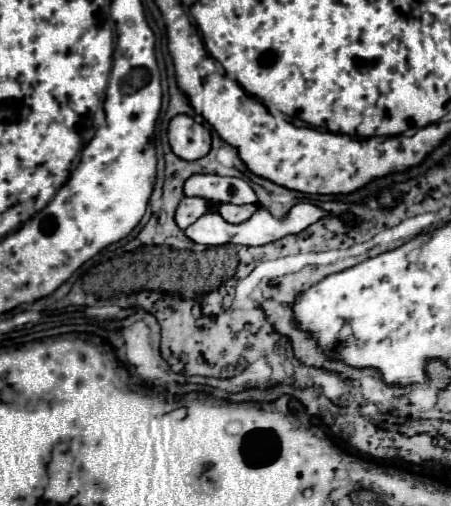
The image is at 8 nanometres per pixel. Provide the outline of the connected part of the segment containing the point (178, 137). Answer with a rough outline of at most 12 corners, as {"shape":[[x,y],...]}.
{"shape":[[185,114],[169,122],[167,136],[183,160],[211,150],[211,132]]}

